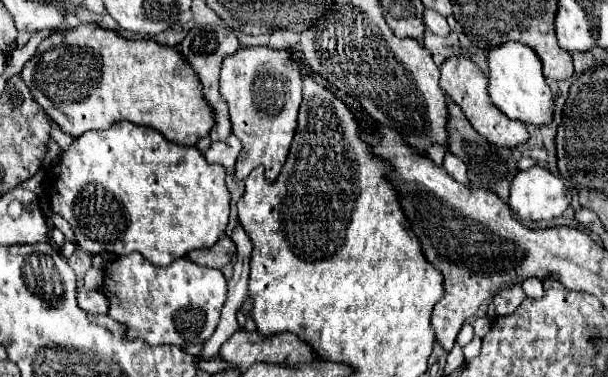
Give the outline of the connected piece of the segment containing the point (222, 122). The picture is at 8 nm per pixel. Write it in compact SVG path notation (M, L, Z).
M206 25L206 27L194 27L186 33L186 37L182 39L182 43L178 45L178 51L180 55L184 57L184 61L196 71L198 75L198 81L202 85L202 93L204 93L204 99L206 103L212 107L214 111L214 127L210 129L210 139L212 141L222 141L226 139L232 131L230 131L230 119L228 119L228 113L226 113L226 103L220 99L220 93L218 93L218 77L220 77L220 67L222 67L222 61L224 57L236 53L240 47L238 43L238 37L224 25Z

